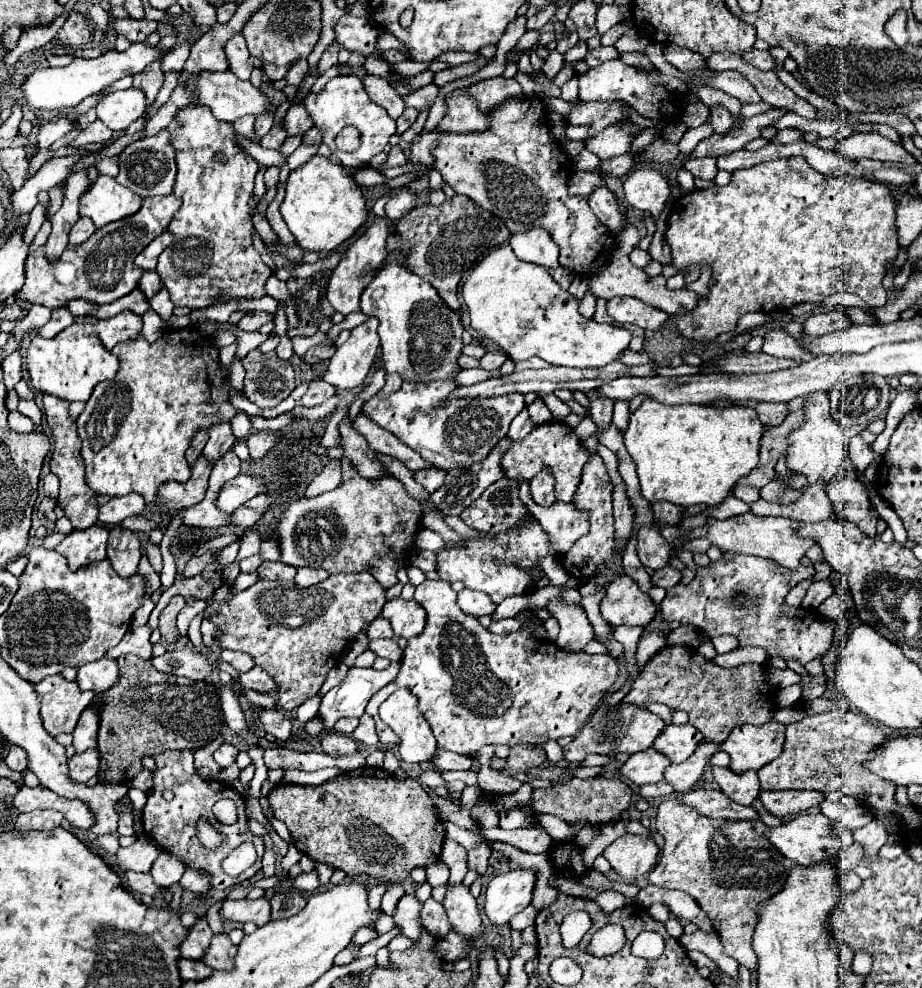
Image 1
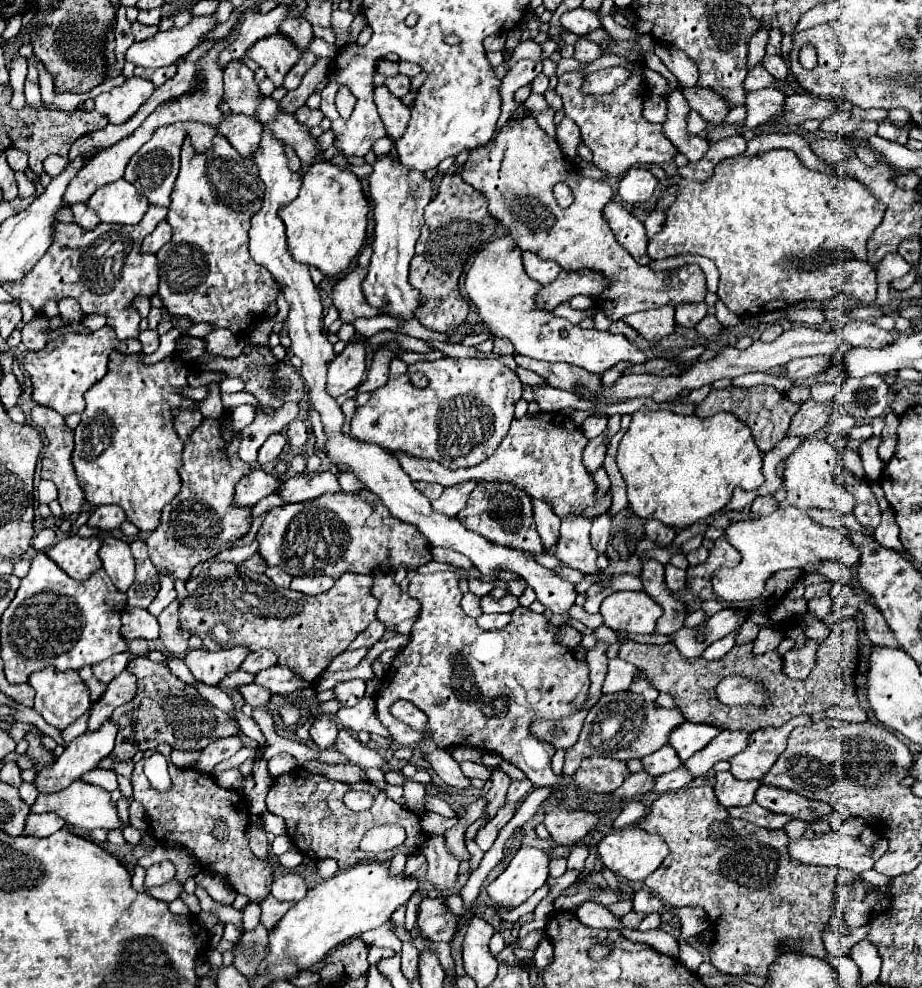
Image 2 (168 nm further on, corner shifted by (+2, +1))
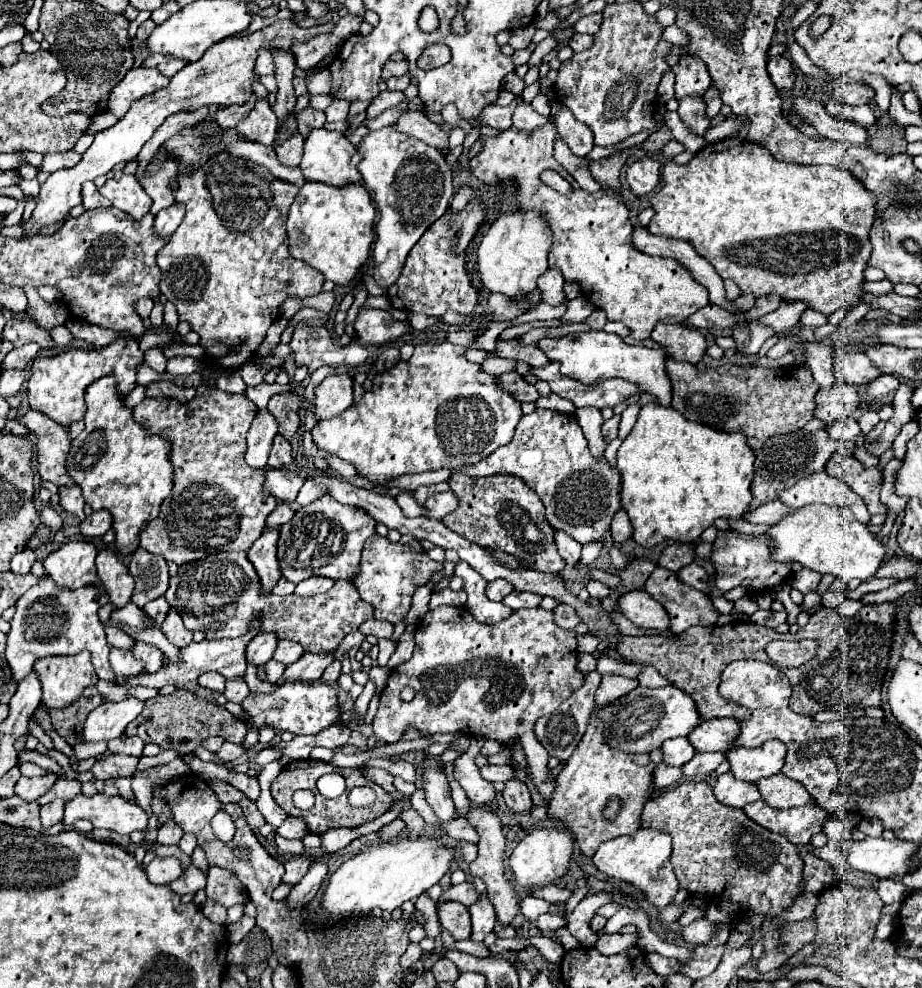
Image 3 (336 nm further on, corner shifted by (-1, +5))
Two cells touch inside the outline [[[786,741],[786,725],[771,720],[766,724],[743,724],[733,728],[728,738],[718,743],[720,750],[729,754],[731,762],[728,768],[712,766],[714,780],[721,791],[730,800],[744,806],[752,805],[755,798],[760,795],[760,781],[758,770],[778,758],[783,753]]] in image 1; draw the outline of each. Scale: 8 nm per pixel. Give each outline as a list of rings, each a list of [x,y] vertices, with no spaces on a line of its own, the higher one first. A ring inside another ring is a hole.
[[[771,720],[766,724],[736,726],[718,747],[731,758],[728,768],[740,774],[747,770],[758,772],[777,759],[783,753],[785,741],[786,725]]]
[[[712,766],[712,775],[721,791],[737,804],[752,805],[760,795],[760,781],[754,770],[737,774],[727,767]]]

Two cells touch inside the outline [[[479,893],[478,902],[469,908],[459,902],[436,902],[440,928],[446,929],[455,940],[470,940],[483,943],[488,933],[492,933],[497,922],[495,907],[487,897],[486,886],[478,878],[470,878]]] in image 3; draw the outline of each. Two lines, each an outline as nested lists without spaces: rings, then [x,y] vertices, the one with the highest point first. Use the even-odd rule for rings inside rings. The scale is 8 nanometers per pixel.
[[[470,878],[471,883],[475,885],[476,891],[479,893],[478,902],[469,907],[471,916],[471,934],[470,941],[474,943],[483,943],[488,933],[492,933],[494,925],[497,922],[495,907],[487,897],[486,886],[484,882],[478,878]]]
[[[436,902],[440,928],[446,929],[455,940],[468,940],[471,934],[469,908],[459,902]]]

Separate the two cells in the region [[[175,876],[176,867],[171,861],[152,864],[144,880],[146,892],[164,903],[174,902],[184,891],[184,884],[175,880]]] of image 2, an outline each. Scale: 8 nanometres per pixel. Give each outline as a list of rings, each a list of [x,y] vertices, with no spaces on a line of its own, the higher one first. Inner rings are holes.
[[[171,861],[152,864],[146,872],[145,887],[146,889],[151,889],[151,887],[165,885],[165,883],[173,880],[175,876],[176,867]]]
[[[171,880],[165,885],[160,885],[157,887],[151,887],[151,889],[146,889],[149,895],[155,897],[159,901],[164,901],[164,903],[170,904],[174,900],[179,899],[179,896],[184,891],[184,884],[180,883],[179,880]]]

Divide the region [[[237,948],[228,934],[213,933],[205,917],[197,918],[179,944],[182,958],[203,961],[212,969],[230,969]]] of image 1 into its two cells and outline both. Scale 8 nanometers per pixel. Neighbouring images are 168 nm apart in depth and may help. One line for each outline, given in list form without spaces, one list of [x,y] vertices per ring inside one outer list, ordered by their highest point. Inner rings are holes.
[[[205,917],[197,918],[197,922],[187,929],[187,935],[179,944],[181,957],[202,961],[206,952],[206,945],[210,944],[210,937],[213,937],[213,934]]]
[[[214,933],[210,937],[210,944],[206,945],[206,952],[202,961],[212,969],[230,969],[238,945],[233,944],[226,933]]]

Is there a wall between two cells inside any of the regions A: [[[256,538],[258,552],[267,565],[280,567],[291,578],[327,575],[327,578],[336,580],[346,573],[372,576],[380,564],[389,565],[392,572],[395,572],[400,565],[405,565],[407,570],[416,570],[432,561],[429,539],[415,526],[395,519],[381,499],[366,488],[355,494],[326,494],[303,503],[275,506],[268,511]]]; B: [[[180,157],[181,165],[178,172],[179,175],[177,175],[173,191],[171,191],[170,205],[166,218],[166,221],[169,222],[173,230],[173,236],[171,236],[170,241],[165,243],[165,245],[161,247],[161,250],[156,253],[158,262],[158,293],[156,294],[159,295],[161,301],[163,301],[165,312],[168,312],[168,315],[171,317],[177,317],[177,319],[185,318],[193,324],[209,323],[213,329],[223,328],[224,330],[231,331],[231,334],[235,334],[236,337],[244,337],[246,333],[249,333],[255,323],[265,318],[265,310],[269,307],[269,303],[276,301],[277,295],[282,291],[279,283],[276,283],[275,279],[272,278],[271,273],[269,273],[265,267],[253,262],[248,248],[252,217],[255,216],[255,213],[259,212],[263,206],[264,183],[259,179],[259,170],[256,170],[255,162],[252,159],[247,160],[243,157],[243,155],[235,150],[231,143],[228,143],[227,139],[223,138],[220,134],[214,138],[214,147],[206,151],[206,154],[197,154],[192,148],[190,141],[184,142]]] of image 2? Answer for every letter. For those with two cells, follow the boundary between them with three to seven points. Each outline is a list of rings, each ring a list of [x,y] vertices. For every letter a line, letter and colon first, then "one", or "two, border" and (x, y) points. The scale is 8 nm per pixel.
A: one
B: one

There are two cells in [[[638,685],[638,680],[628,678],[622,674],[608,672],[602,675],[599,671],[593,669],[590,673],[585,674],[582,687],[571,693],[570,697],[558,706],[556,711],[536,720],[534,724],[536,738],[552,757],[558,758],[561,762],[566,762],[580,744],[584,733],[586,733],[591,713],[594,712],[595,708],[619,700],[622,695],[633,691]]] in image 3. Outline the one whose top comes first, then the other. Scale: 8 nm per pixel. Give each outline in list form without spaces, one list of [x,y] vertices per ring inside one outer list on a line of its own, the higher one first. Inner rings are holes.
[[[596,669],[585,674],[585,681],[578,691],[570,694],[570,697],[558,706],[556,711],[538,718],[534,724],[534,733],[542,746],[549,751],[552,757],[558,758],[561,762],[566,762],[576,747],[580,744],[582,736],[586,733],[591,713],[595,710],[595,693],[602,680],[602,674]]]
[[[612,672],[605,673],[602,675],[601,683],[595,693],[595,708],[619,700],[622,695],[633,691],[638,685],[639,681],[636,679]]]

